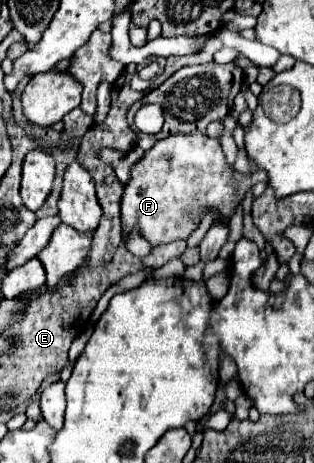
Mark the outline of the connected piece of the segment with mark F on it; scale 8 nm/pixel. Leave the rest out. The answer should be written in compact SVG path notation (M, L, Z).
M171 135L155 143L155 147L147 151L143 159L131 169L131 181L125 185L123 193L123 233L139 227L141 235L151 245L187 239L189 233L193 233L199 225L199 207L207 205L223 219L229 219L235 211L235 205L243 199L245 191L255 183L267 183L267 171L255 171L249 175L233 171L233 167L225 163L221 145L215 139L207 135Z

